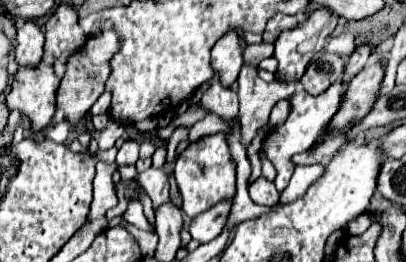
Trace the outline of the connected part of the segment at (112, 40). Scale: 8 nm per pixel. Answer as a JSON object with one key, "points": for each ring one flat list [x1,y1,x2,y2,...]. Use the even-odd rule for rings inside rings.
{"points":[[103,22,103,34,101,36,91,36,87,42,67,60,67,70,65,76,61,78,61,86,57,90,57,108,65,112,65,118,69,118,71,124,77,124,83,120,85,112,93,106,93,102,103,94,105,82,109,78,109,62,111,58,119,52,121,48,121,38,113,30,111,22]]}

